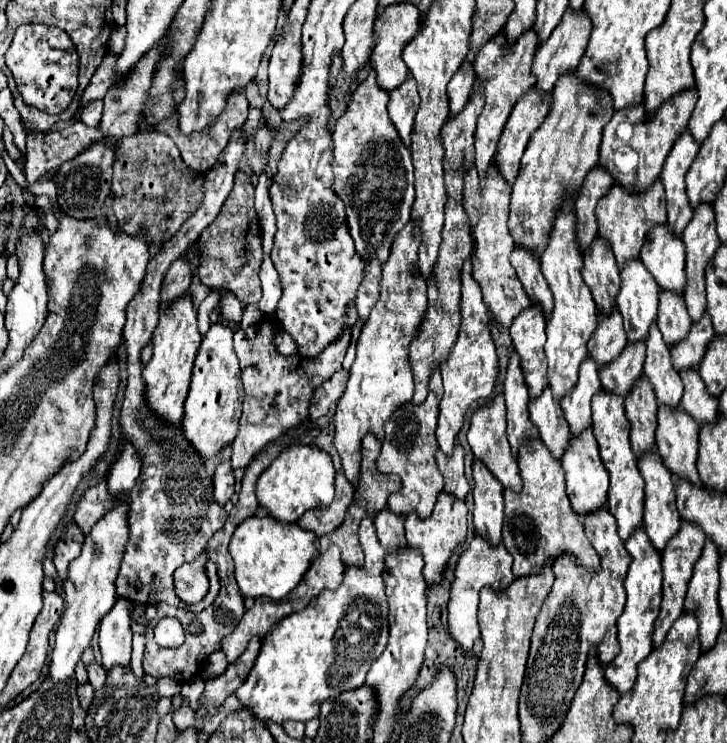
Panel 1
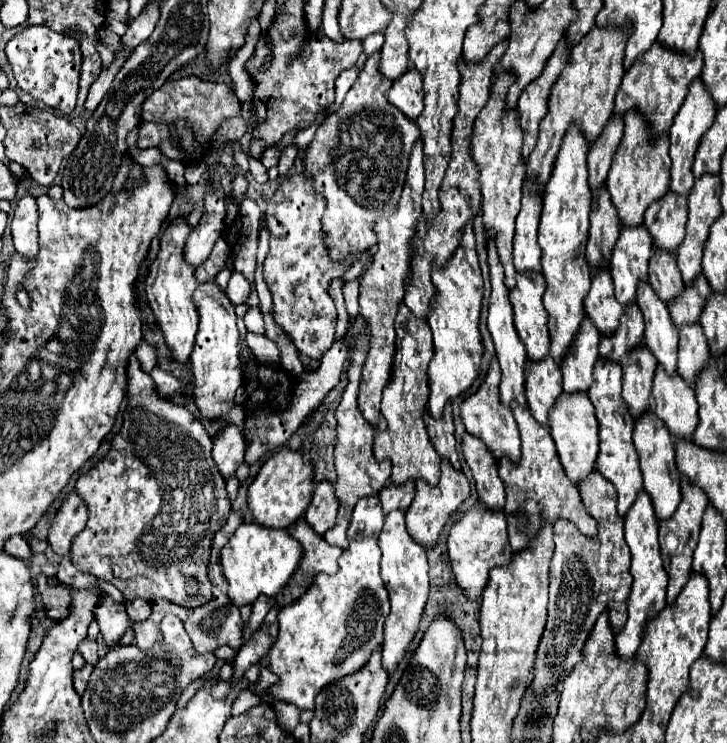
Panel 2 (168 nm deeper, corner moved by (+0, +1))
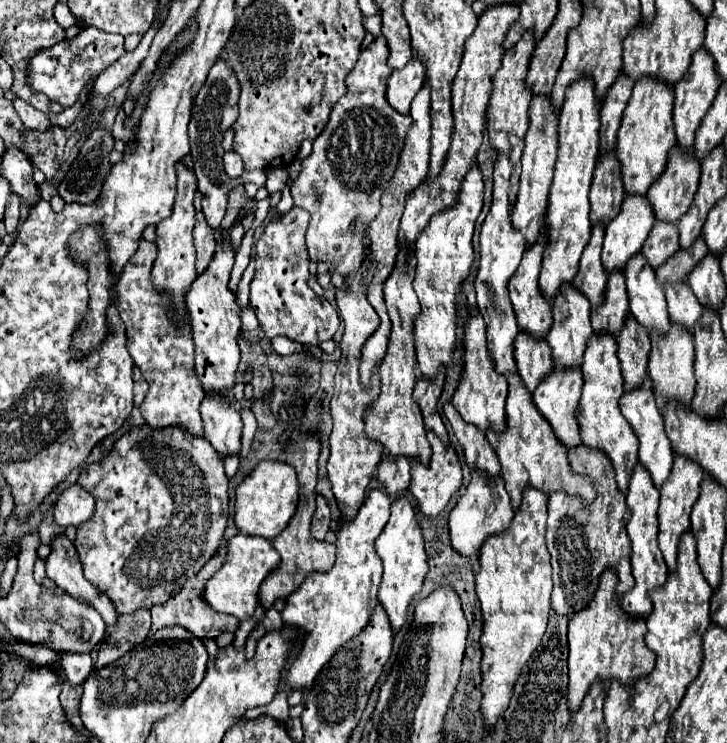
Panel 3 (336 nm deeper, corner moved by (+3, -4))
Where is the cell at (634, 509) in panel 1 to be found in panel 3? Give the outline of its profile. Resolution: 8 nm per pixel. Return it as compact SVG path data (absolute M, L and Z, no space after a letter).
M591 337L591 343L587 343L585 361L583 361L583 397L579 401L579 425L581 425L581 439L583 445L591 449L603 451L617 473L617 487L623 495L627 495L629 479L633 475L633 469L637 465L637 439L631 431L631 425L623 417L619 409L619 399L623 395L623 377L621 377L621 363L617 357L617 343L607 337Z

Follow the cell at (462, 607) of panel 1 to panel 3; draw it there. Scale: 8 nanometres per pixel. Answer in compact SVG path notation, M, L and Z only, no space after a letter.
M473 471L473 479L465 491L465 495L457 501L449 515L449 537L453 549L463 555L469 561L475 561L479 557L479 551L483 543L491 535L501 535L503 531L509 529L511 519L513 519L513 509L509 503L509 495L503 487L501 477L499 479L487 479L481 471Z

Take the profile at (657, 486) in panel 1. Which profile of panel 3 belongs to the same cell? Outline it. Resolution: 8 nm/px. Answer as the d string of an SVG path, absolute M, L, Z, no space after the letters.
M639 387L631 393L623 393L621 401L621 413L625 415L625 419L631 423L637 439L639 439L639 465L649 471L653 483L657 489L663 487L663 483L667 481L667 477L671 475L671 467L673 467L673 451L671 451L671 443L665 435L665 427L663 427L663 417L657 411L655 405L655 395L651 389L647 387Z

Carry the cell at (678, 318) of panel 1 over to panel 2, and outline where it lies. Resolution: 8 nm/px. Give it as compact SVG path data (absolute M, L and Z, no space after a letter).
M652 254L648 280L650 280L650 286L664 302L678 296L684 288L682 276L678 274L676 258L670 258L670 254Z

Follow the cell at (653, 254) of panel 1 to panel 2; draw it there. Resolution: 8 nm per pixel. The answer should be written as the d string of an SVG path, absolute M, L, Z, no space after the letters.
M664 194L662 202L650 206L644 214L644 226L650 230L654 246L676 252L682 244L686 234L686 220L688 220L688 204L686 198L680 194Z

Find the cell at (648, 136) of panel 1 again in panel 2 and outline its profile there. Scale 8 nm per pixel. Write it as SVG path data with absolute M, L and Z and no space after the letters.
M658 42L652 44L652 48L646 50L646 54L640 54L630 66L630 70L626 70L622 84L616 92L614 112L626 114L628 110L638 108L646 116L652 134L666 132L672 126L672 120L688 94L688 84L694 78L698 78L702 66L704 62L700 50L694 54L694 58L686 58L686 54L674 54L674 50L662 50Z

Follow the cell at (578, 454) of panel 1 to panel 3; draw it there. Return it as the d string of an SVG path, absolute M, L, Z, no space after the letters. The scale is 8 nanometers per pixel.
M555 369L533 393L533 403L537 405L541 415L549 421L555 437L563 443L563 447L567 451L583 445L581 435L579 435L581 429L577 423L577 407L579 407L579 399L581 399L581 387L583 387L583 377L581 377L579 369L569 369L569 371Z

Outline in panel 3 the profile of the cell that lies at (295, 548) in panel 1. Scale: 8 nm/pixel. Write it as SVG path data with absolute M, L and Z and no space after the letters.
M243 533L235 535L231 541L227 541L225 563L205 585L207 603L219 613L229 613L243 621L255 611L259 587L267 579L267 575L279 567L279 563L281 563L281 557L269 539L255 537L255 535L243 535Z

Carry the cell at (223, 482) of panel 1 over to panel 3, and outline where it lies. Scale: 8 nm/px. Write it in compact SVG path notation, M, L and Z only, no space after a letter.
M207 395L201 403L201 417L205 425L203 437L223 457L237 457L241 451L241 417L235 407L221 395Z

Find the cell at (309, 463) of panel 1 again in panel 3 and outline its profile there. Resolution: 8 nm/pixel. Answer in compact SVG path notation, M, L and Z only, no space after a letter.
M261 461L237 487L235 525L239 527L239 533L273 539L287 527L289 519L297 511L297 503L299 485L295 469L283 461Z

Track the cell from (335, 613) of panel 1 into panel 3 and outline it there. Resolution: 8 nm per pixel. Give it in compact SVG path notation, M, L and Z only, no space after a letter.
M371 491L365 497L357 517L351 523L345 523L337 533L337 561L333 569L327 573L309 575L303 585L287 597L285 609L281 611L283 623L307 631L303 637L303 651L295 657L287 671L285 681L289 689L303 691L311 687L319 671L333 659L333 655L367 627L375 607L379 605L377 591L383 571L373 543L387 525L391 504L392 500L383 491Z

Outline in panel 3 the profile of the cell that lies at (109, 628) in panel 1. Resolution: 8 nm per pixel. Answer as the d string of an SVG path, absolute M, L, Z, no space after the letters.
M65 535L53 539L51 555L45 559L45 563L47 563L47 577L53 579L57 587L67 591L77 601L95 607L107 627L117 623L119 613L115 605L111 603L111 599L107 599L107 595L99 591L99 587L95 587L83 577L77 551Z

